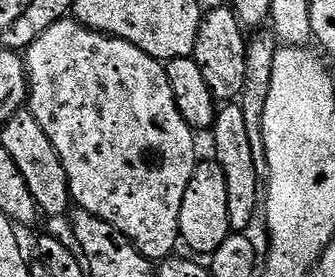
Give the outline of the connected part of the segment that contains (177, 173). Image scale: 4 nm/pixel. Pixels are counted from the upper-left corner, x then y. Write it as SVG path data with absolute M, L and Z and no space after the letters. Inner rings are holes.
M59 17L52 27L47 27L31 43L31 48L25 54L25 74L27 77L27 86L35 83L35 109L29 113L30 118L44 130L45 136L52 143L61 165L67 163L65 173L67 174L67 184L69 189L75 187L75 193L72 200L83 199L87 207L92 211L99 211L100 215L107 215L107 222L110 225L119 223L117 229L123 227L121 233L127 231L125 238L135 235L139 239L137 250L143 247L141 253L146 255L152 261L162 261L172 254L175 242L180 242L179 218L181 217L181 201L185 201L185 189L193 177L197 166L195 159L195 135L196 132L181 117L181 113L175 104L173 89L169 85L166 66L160 60L154 59L149 53L137 49L124 39L116 39L114 35L109 35L101 31L92 31L84 23L76 21L71 17Z

